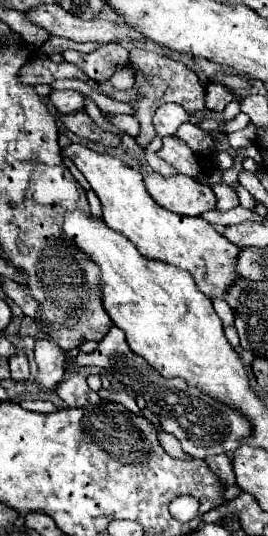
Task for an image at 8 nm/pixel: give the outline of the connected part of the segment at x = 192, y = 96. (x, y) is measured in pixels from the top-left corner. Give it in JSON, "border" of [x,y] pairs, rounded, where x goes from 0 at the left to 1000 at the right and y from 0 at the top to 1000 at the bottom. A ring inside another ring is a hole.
{"border":[[[496,91],[481,99],[481,121],[489,121],[496,136],[504,136],[504,166],[526,170],[526,177],[534,177],[519,188],[489,192],[511,203],[504,218],[526,229],[526,248],[504,256],[504,263],[534,278],[549,278],[549,271],[578,256],[578,237],[571,237],[563,218],[571,218],[571,211],[578,211],[578,203],[593,196],[608,196],[608,192],[660,192],[698,211],[735,207],[735,203],[765,203],[765,166],[750,162],[750,155],[735,147],[735,136],[713,125],[698,125],[683,118],[660,118],[660,114],[646,114],[631,106],[541,95],[541,91]]]}

